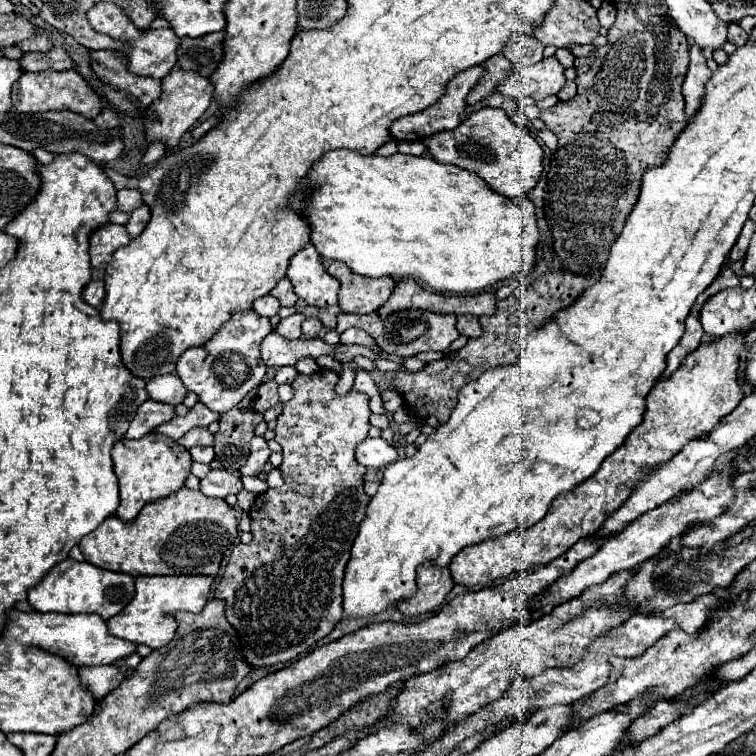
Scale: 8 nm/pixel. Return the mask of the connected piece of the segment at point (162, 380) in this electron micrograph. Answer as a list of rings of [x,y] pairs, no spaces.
[[[160,375],[156,379],[150,379],[146,383],[146,391],[150,399],[170,405],[180,405],[188,393],[178,375]]]

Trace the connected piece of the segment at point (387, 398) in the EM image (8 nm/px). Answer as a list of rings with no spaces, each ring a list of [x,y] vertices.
[[[388,389],[388,391],[382,393],[382,401],[384,401],[384,409],[386,409],[388,413],[394,413],[394,411],[398,411],[398,409],[402,407],[402,397],[400,397],[400,393],[396,393],[396,391],[392,391],[392,389]]]

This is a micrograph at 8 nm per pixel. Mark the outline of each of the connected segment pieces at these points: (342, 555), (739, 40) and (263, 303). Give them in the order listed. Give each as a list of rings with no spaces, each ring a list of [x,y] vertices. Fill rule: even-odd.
[[[318,369],[312,375],[298,375],[292,381],[294,397],[288,403],[284,403],[284,409],[282,409],[282,413],[276,419],[276,437],[274,437],[282,445],[284,459],[282,459],[282,465],[278,469],[280,469],[280,473],[284,477],[284,485],[280,489],[268,489],[268,491],[256,495],[256,501],[254,501],[254,505],[250,509],[250,519],[252,519],[252,531],[250,533],[252,533],[252,541],[250,541],[250,545],[238,545],[232,551],[230,561],[226,565],[226,571],[224,571],[224,577],[222,577],[222,581],[214,589],[214,597],[226,601],[226,619],[236,629],[236,633],[240,637],[244,661],[252,669],[256,669],[256,667],[270,667],[274,663],[294,661],[304,651],[308,651],[316,641],[320,641],[322,637],[326,637],[332,631],[332,627],[342,619],[342,577],[344,577],[344,567],[346,567],[346,563],[350,559],[352,541],[356,537],[356,531],[358,531],[360,521],[364,519],[364,509],[366,509],[366,505],[370,501],[370,497],[362,489],[366,467],[356,461],[354,449],[356,449],[356,445],[360,441],[364,441],[368,437],[368,429],[370,429],[368,417],[370,417],[372,411],[370,411],[370,399],[368,399],[366,393],[350,391],[346,397],[338,397],[334,393],[336,381],[338,381],[338,375],[334,371],[328,371],[328,369]]]
[[[730,23],[728,25],[728,41],[734,43],[736,47],[742,47],[748,41],[748,33],[744,33],[738,23]]]
[[[266,295],[266,297],[262,297],[262,299],[258,299],[254,303],[254,309],[264,317],[274,317],[278,313],[278,309],[280,309],[280,301],[276,297],[272,297],[272,295]]]

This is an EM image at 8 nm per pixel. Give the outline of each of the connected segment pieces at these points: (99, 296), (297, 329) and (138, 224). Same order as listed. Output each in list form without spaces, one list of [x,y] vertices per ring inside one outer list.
[[[90,281],[84,289],[82,289],[82,299],[92,305],[92,307],[100,307],[104,301],[104,283],[102,281]]]
[[[296,313],[292,317],[286,317],[286,319],[280,319],[278,327],[276,327],[276,333],[286,337],[286,339],[300,339],[302,337],[302,321],[306,319],[304,313]]]
[[[140,205],[138,209],[134,209],[134,211],[130,213],[128,223],[126,223],[126,229],[128,229],[130,237],[132,237],[132,239],[138,237],[138,235],[144,231],[144,227],[146,227],[148,221],[150,221],[150,207],[148,207],[148,205]]]

